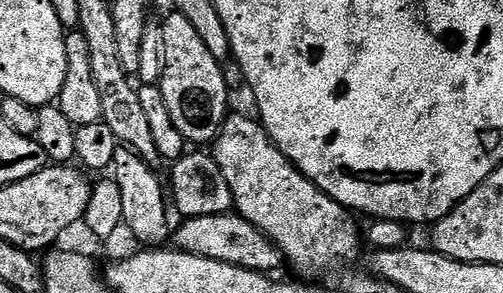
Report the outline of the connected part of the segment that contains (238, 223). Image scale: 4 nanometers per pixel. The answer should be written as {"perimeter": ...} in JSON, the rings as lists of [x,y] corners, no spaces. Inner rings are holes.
{"perimeter":[[[238,213],[194,217],[193,219],[184,219],[181,224],[181,227],[177,231],[175,228],[174,231],[175,246],[181,251],[198,257],[229,263],[247,271],[276,273],[272,271],[285,266],[284,257],[280,251],[257,227],[250,225],[250,221],[246,221]]]}

